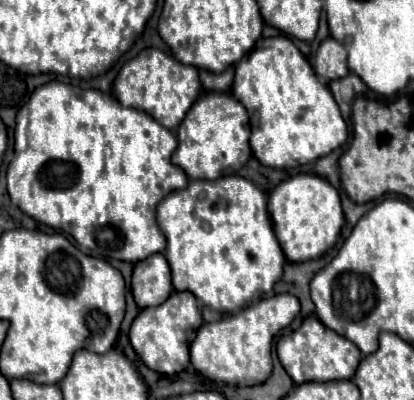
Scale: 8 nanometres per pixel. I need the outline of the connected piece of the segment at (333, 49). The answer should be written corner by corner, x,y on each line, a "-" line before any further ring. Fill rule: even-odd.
326,38
314,56
314,70
320,78
328,80
338,80
348,76
350,70
346,64
346,48
340,42

